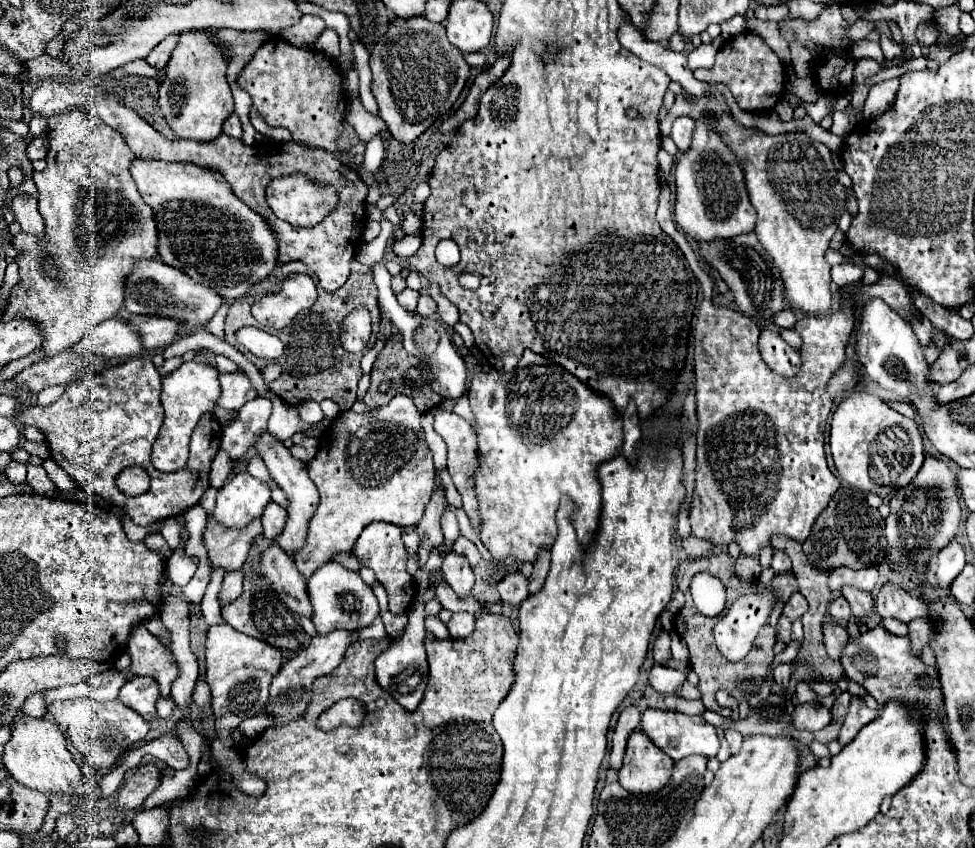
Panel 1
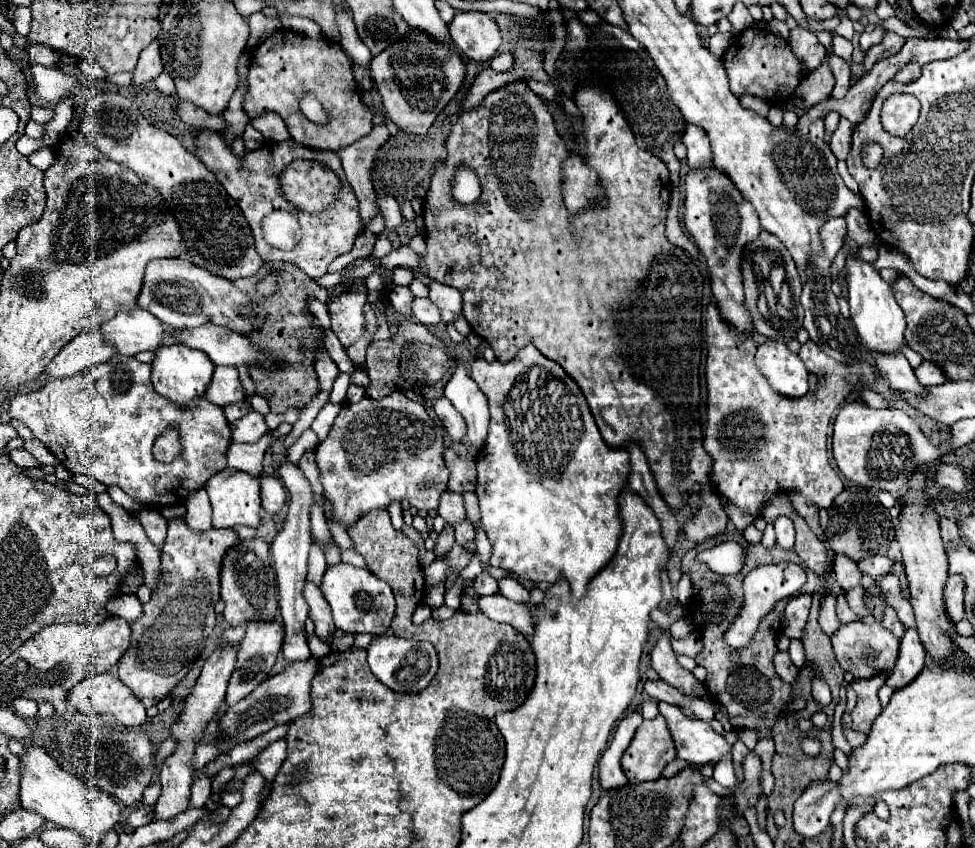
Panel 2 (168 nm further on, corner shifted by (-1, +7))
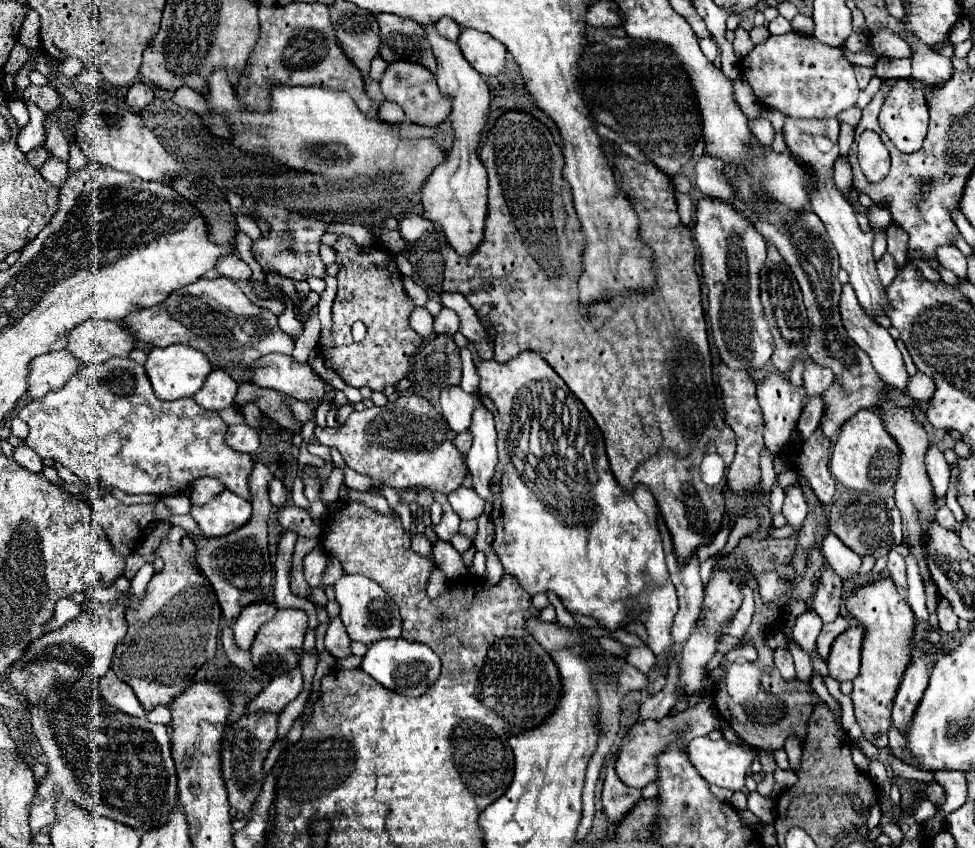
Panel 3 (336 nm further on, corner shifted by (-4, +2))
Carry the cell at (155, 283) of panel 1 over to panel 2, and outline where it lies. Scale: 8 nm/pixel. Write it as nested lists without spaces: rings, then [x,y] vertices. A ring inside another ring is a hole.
[[[185,259],[151,261],[145,271],[145,283],[137,305],[145,311],[151,311],[157,319],[161,319],[161,323],[175,329],[215,323],[229,327],[239,335],[249,335],[253,331],[261,331],[263,319],[267,319],[265,309],[261,313],[261,305],[255,303],[247,293],[237,289],[233,281],[211,275],[207,269],[195,267]]]

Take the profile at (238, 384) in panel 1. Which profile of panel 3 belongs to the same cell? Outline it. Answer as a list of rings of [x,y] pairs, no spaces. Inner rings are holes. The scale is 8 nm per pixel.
[[[212,370],[206,384],[194,394],[194,400],[206,410],[224,410],[234,406],[234,398],[238,392],[238,382],[224,370]]]

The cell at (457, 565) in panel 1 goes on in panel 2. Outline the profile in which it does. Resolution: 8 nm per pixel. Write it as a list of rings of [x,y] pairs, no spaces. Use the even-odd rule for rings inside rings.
[[[447,523],[447,525],[443,527],[443,531],[441,531],[441,535],[439,535],[437,545],[435,545],[435,555],[437,555],[437,557],[441,557],[443,553],[451,551],[453,543],[455,543],[455,537],[453,537],[453,525],[449,525],[449,523]]]

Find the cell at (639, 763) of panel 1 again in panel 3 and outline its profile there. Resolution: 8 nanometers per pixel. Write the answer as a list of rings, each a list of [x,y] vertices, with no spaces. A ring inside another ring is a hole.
[[[706,694],[702,698],[700,706],[688,708],[686,712],[674,714],[674,716],[664,716],[662,720],[640,720],[630,728],[630,736],[624,742],[624,746],[618,752],[618,760],[616,760],[616,772],[620,776],[620,780],[626,786],[632,788],[644,788],[650,782],[656,782],[656,774],[658,774],[658,756],[668,748],[670,742],[682,742],[688,744],[694,736],[706,736],[708,732],[716,730],[722,726],[722,716],[718,716],[716,704],[712,694]]]

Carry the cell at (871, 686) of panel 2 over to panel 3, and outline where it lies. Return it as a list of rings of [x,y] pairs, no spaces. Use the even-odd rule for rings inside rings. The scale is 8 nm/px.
[[[890,578],[858,588],[846,600],[846,608],[866,628],[862,644],[862,668],[858,678],[854,680],[854,690],[850,694],[854,702],[854,714],[862,728],[864,738],[874,746],[884,748],[888,746],[890,704],[894,702],[898,680],[902,678],[906,664],[910,662],[910,652],[912,652],[910,638],[914,632],[914,614]]]

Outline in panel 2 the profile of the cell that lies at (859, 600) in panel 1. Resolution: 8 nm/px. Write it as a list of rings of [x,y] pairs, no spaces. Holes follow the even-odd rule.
[[[835,555],[833,573],[835,573],[835,579],[843,591],[849,591],[857,583],[861,583],[861,571],[857,567],[857,561],[853,561],[847,555]]]

